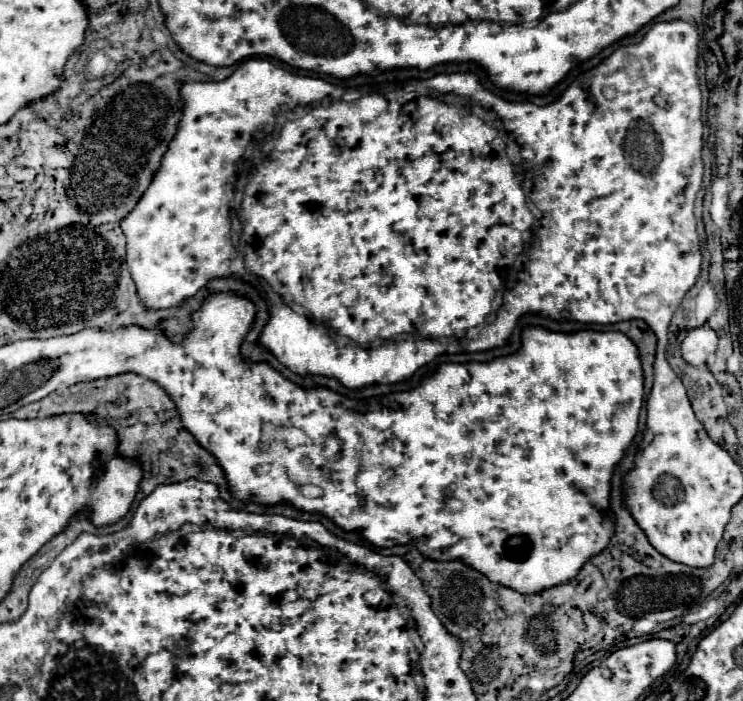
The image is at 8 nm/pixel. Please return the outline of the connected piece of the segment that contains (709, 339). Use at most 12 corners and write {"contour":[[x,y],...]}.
{"contour":[[705,324],[687,332],[681,356],[703,366],[717,350],[717,334]]}

